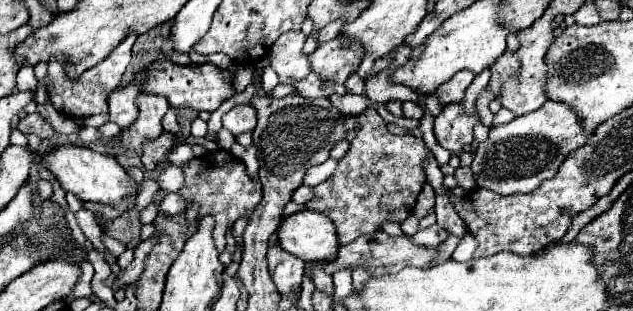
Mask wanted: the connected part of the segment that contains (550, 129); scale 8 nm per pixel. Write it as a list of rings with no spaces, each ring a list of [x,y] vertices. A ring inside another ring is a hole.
[[[547,100],[539,110],[491,128],[489,138],[477,146],[471,172],[477,188],[487,188],[497,194],[527,194],[541,186],[541,182],[553,178],[561,162],[589,138],[591,134],[583,130],[577,114],[567,104]]]

